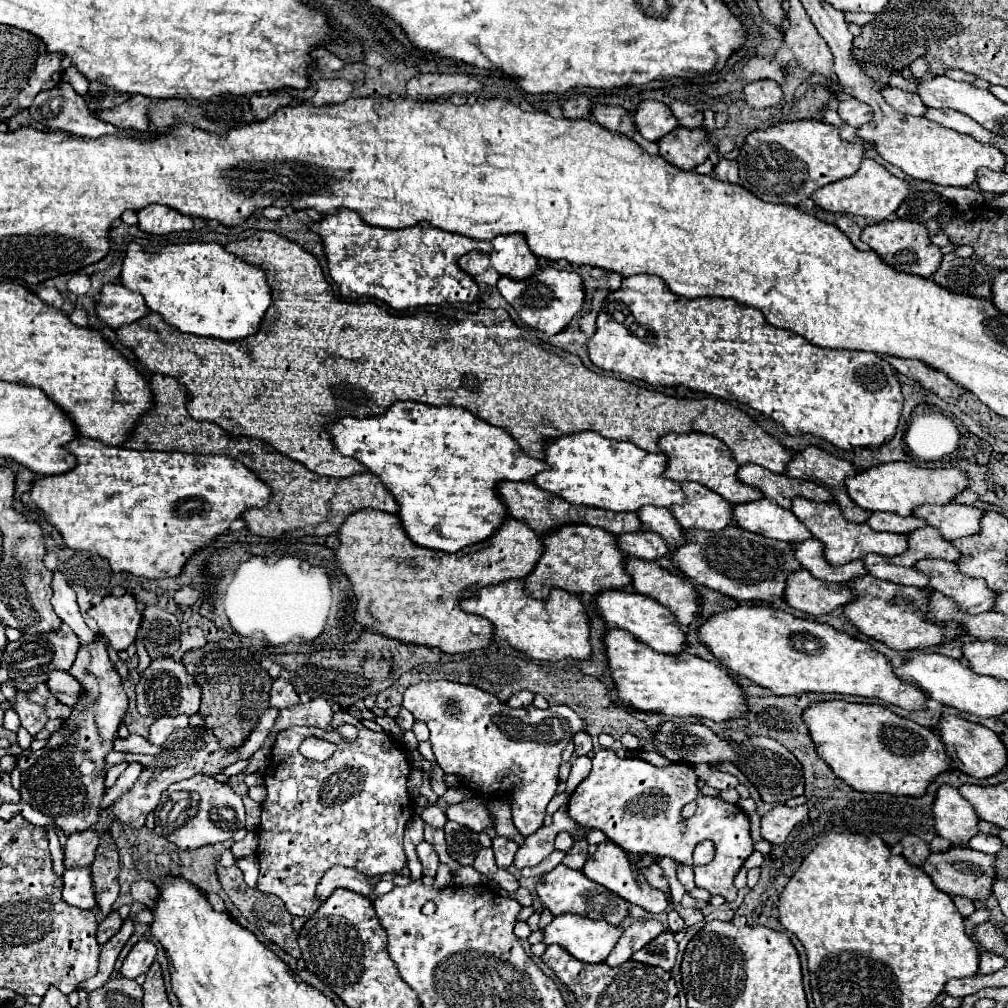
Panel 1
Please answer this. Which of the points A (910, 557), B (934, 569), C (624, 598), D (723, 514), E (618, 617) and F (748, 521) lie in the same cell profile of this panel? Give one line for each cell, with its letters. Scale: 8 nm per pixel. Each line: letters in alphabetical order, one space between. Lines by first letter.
A
B
C E
D
F

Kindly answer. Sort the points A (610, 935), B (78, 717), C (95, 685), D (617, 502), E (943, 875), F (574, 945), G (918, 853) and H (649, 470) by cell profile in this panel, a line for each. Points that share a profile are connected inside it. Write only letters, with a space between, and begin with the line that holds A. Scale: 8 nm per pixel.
A F
B C
D H
E
G

